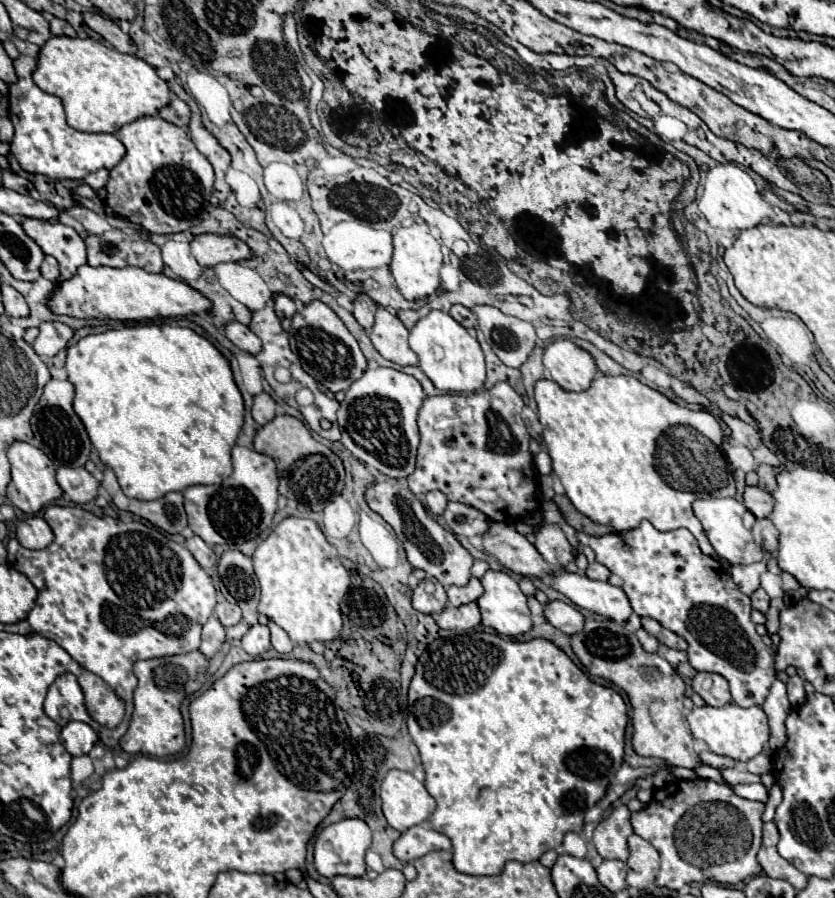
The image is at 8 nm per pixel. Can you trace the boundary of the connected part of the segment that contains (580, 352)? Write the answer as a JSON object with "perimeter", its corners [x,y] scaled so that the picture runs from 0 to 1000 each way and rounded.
{"perimeter":[[[683,378],[661,380],[651,389],[651,409],[656,411],[656,420],[678,435],[704,433],[716,413],[711,398]]]}

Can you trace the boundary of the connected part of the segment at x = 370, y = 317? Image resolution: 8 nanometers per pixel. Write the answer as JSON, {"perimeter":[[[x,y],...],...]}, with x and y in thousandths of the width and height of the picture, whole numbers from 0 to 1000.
{"perimeter":[[[429,326],[424,333],[424,353],[426,357],[441,369],[448,360],[448,349],[450,349],[450,337],[438,329],[438,326]]]}

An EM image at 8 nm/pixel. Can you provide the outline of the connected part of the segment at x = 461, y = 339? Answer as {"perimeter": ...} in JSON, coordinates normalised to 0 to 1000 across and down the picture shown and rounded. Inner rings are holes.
{"perimeter":[[[515,346],[491,369],[491,386],[501,395],[503,411],[527,435],[565,438],[577,433],[582,424],[580,393],[570,375],[565,375],[549,357],[532,346]]]}

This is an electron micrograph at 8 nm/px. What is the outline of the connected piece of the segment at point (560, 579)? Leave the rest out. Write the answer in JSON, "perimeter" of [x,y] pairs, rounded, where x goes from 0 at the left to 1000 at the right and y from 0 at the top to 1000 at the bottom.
{"perimeter":[[[663,638],[661,654],[678,663],[687,674],[711,680],[738,694],[750,694],[757,685],[752,663],[728,647],[711,647],[692,638]]]}

